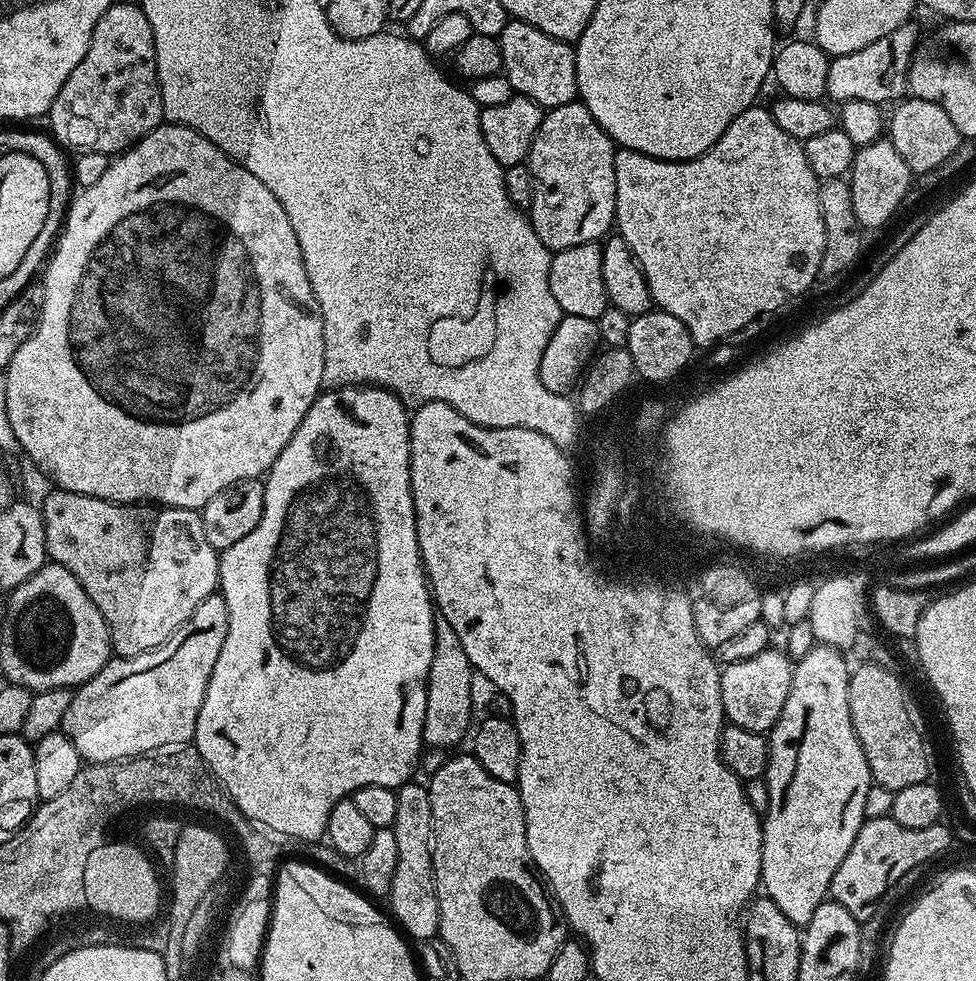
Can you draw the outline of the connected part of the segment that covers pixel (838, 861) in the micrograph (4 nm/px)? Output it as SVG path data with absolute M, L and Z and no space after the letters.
M817 643L810 652L795 661L792 669L792 681L790 682L790 694L786 694L786 706L782 706L782 714L778 722L773 726L768 738L768 769L764 772L763 780L768 784L768 809L762 813L762 870L760 871L760 882L762 892L767 899L774 902L786 918L797 926L803 926L814 918L814 910L829 899L834 870L842 866L842 858L850 854L850 846L854 846L854 838L858 838L858 830L864 825L864 811L866 810L866 794L871 790L874 783L870 774L870 766L866 762L866 754L854 734L854 726L850 718L850 702L848 701L848 677L850 675L850 664L844 661L845 653L838 648L832 648L829 644Z

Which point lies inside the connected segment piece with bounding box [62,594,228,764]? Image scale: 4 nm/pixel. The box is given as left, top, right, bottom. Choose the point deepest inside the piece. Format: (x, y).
(136, 705)

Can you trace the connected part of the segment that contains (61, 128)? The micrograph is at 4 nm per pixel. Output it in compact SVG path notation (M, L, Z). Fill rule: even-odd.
M118 2L110 6L110 10L102 14L102 18L98 18L98 26L94 26L94 34L90 38L90 50L86 50L86 58L82 58L82 62L74 66L70 78L66 78L66 86L58 90L58 98L54 98L46 117L47 123L52 123L51 135L61 149L73 148L73 153L76 154L97 152L111 157L137 144L164 119L162 94L156 73L154 30L150 26L150 18L146 18L139 3Z

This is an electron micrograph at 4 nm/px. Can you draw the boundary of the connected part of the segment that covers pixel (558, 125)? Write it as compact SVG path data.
M574 99L566 106L558 106L557 108L549 108L544 113L542 122L538 126L538 134L534 134L534 142L528 151L527 165L534 182L534 198L532 199L532 207L530 209L530 219L534 230L538 234L538 238L553 253L561 252L563 248L570 246L582 246L583 244L595 244L603 241L605 237L613 231L614 221L616 219L616 183L614 182L614 158L617 149L609 136L604 133L602 126L598 126L598 122L594 122L594 114L590 114L590 110L586 110L586 106L581 104L579 99Z

